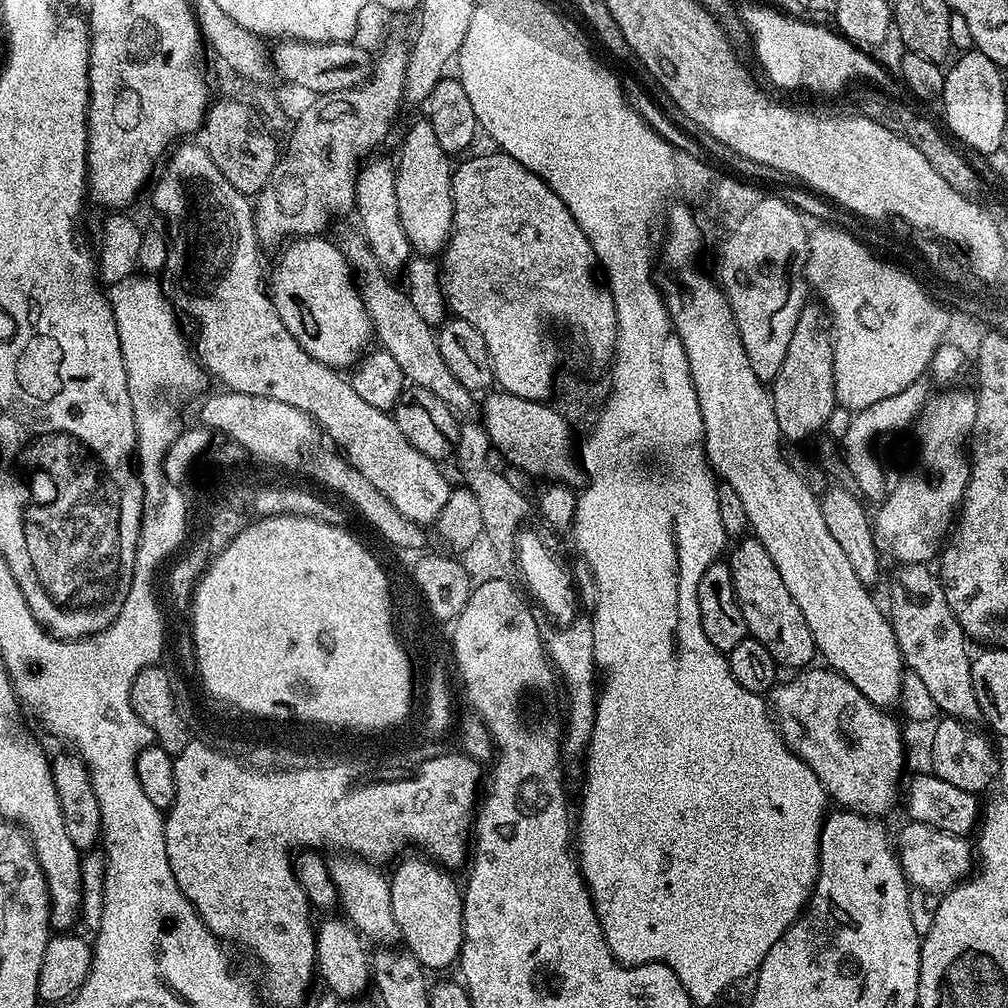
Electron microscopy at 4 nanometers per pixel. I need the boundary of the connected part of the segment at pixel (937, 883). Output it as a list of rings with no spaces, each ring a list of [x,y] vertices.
[[[915,822],[905,825],[900,837],[895,837],[894,847],[904,876],[915,889],[918,887],[926,892],[943,894],[971,875],[974,868],[974,848],[965,837],[946,834],[942,830],[934,830]]]

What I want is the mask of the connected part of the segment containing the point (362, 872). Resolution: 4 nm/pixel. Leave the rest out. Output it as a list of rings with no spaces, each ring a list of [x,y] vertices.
[[[340,854],[337,855],[337,860],[334,859],[329,863],[330,878],[334,878],[334,886],[336,887],[336,898],[339,907],[344,907],[343,915],[346,917],[349,924],[360,933],[361,936],[372,940],[376,946],[392,946],[400,940],[400,931],[398,930],[398,922],[394,922],[394,906],[390,902],[390,880],[387,875],[384,876],[377,865],[361,860],[355,854]]]

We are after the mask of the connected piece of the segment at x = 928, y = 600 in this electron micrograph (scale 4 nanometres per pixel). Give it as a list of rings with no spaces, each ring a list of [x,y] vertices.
[[[905,564],[897,567],[892,576],[890,619],[900,657],[911,672],[922,678],[937,709],[945,717],[976,726],[982,717],[972,681],[973,657],[968,656],[969,641],[958,618],[954,618],[954,610],[950,610],[950,602],[946,602],[939,575],[930,569],[928,564]]]

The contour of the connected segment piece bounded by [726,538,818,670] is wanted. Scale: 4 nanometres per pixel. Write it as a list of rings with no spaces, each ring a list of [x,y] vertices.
[[[744,538],[737,544],[740,545],[733,550],[732,557],[727,557],[726,563],[732,572],[734,594],[738,598],[742,618],[746,618],[748,636],[762,642],[781,669],[807,669],[815,661],[812,659],[818,656],[814,634],[810,634],[810,626],[806,626],[806,618],[802,618],[798,602],[794,602],[790,590],[786,590],[786,582],[782,582],[782,574],[778,574],[774,558],[766,554],[766,546],[755,538]]]

